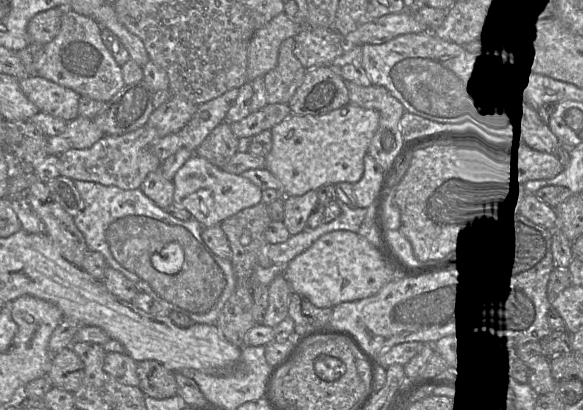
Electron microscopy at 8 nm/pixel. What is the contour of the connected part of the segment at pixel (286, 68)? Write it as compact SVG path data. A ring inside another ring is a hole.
M294 37L284 40L279 48L276 67L263 77L269 104L288 104L303 82L306 69L295 57L294 46Z

